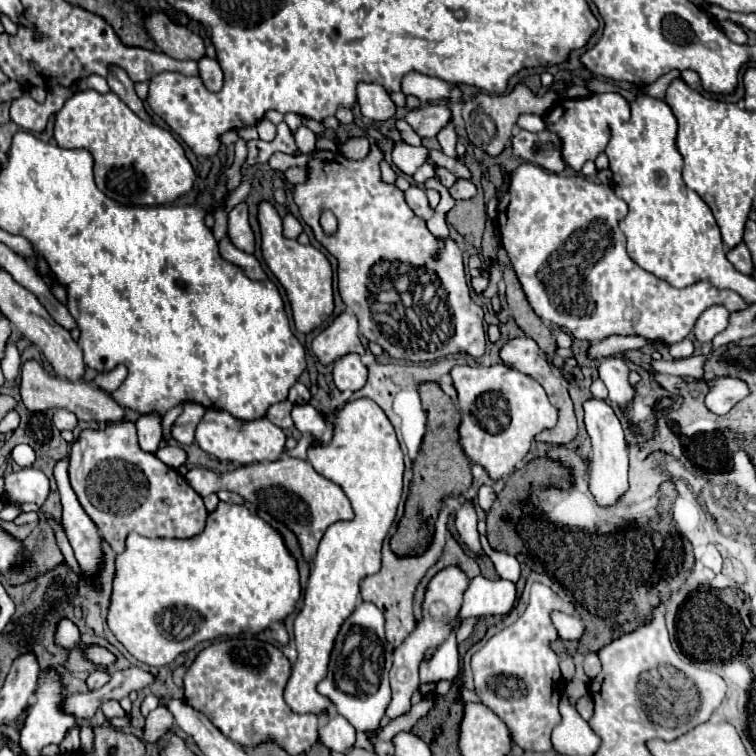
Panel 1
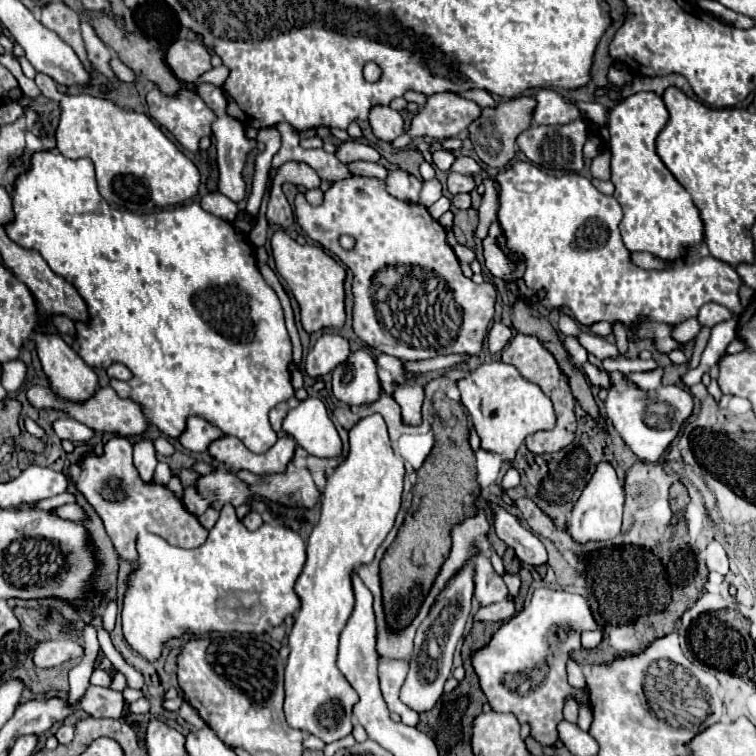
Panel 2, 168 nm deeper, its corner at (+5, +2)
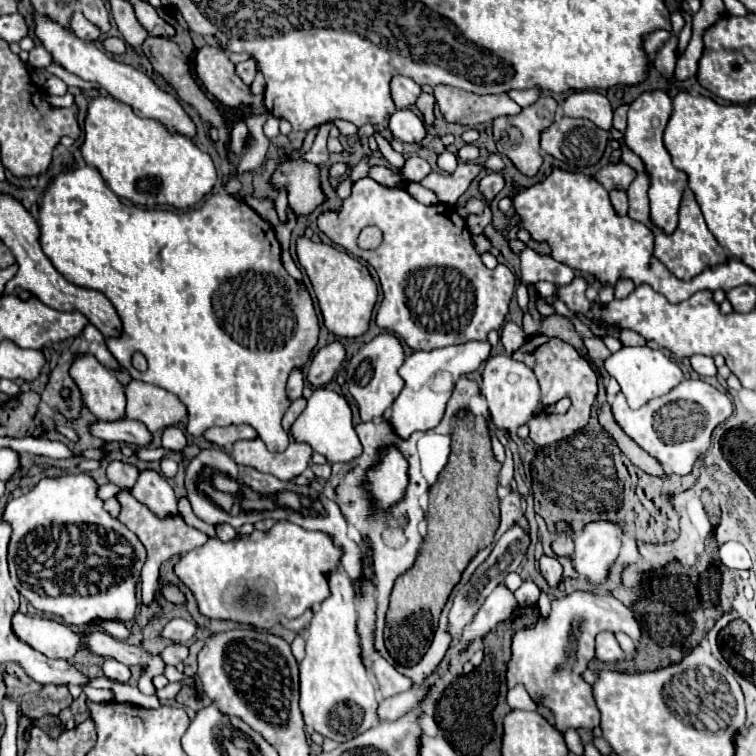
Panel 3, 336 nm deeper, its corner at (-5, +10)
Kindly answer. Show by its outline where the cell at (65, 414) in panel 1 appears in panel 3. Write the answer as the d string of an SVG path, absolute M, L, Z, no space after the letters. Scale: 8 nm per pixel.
M120 420L120 422L96 422L92 424L92 434L96 438L102 438L106 442L118 442L118 444L134 444L140 448L146 448L152 444L154 436L146 428L146 424L138 420Z

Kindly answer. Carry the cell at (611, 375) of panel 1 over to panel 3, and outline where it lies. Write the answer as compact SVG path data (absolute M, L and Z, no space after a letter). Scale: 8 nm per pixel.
M684 380L672 392L662 398L650 400L646 406L632 410L626 398L616 398L612 402L612 414L618 426L650 456L654 456L666 472L686 476L704 458L712 446L714 430L724 424L734 414L732 398L714 388L704 380Z

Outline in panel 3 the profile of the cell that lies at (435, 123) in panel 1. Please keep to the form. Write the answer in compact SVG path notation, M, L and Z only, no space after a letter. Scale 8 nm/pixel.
M434 86L434 96L444 118L464 126L492 122L498 116L512 116L522 110L508 94L478 96L452 86Z

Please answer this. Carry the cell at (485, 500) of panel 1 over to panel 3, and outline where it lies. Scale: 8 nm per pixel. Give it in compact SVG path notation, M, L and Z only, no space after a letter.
M540 556L538 564L540 564L540 572L542 572L544 580L552 588L558 588L560 580L562 580L562 566L560 566L560 562L556 558L552 558L552 556Z

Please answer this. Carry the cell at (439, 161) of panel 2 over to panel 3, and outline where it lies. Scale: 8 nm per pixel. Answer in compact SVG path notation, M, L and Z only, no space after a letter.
M466 144L466 146L462 146L460 152L458 152L458 158L464 160L464 162L474 162L474 160L478 160L478 156L480 156L480 150L478 150L478 146L474 146L474 144Z

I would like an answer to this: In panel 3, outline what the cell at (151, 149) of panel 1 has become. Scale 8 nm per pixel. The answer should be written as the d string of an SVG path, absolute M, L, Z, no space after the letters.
M96 96L90 102L84 134L86 138L80 146L84 162L102 174L114 194L132 204L190 208L216 184L218 176L212 158L196 148L190 138L168 132L156 120L136 116L128 104L114 98Z

